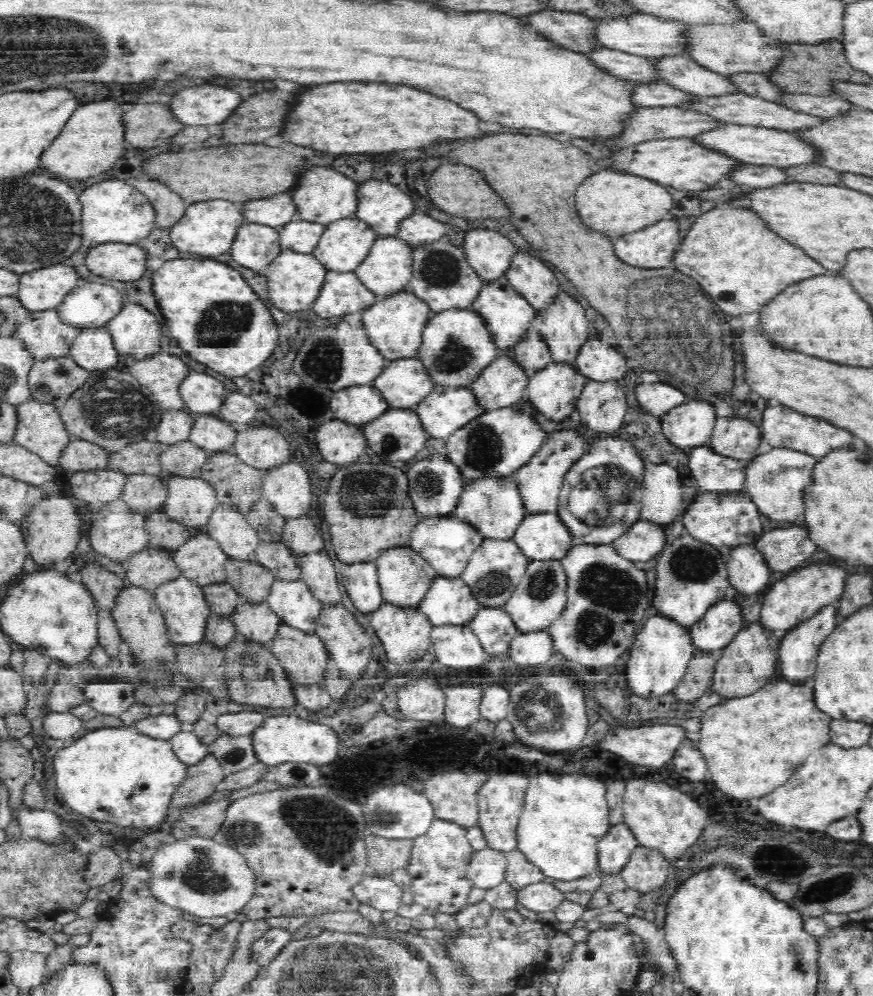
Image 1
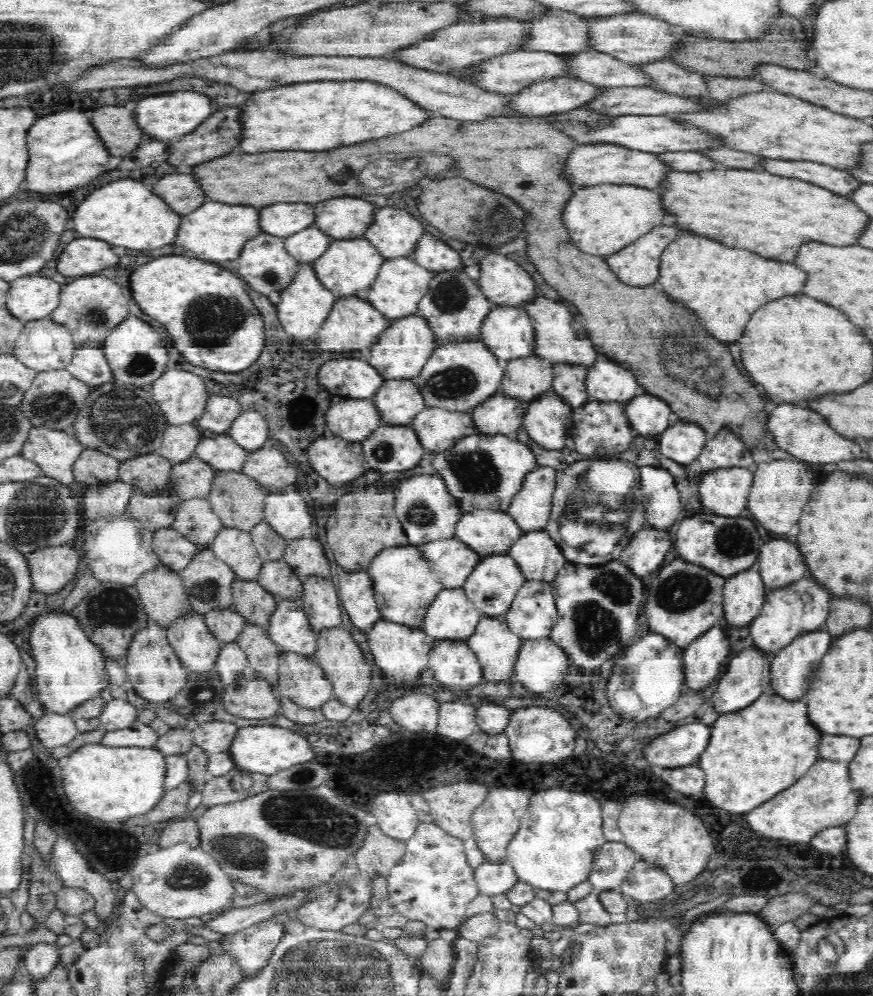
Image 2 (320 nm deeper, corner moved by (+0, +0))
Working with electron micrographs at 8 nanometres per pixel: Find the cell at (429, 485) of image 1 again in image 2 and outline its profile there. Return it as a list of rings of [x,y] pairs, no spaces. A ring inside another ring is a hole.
[[[421,474],[410,476],[408,480],[396,486],[396,516],[404,527],[411,544],[420,546],[436,538],[455,536],[455,526],[460,520],[462,511],[459,502],[450,494],[446,481],[439,474]]]

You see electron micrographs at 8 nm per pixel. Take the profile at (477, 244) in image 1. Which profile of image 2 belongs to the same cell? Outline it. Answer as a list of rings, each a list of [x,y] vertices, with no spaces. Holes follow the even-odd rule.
[[[490,253],[480,260],[479,287],[492,304],[522,306],[536,295],[535,282],[508,255]]]

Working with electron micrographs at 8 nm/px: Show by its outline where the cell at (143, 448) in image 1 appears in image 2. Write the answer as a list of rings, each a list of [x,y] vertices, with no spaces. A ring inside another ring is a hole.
[[[152,451],[122,461],[117,480],[132,484],[138,491],[158,493],[171,480],[173,466],[173,462]]]

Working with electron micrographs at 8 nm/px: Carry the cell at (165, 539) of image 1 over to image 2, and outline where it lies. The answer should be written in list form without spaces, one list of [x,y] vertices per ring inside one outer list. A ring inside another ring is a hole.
[[[171,526],[156,528],[153,533],[152,548],[159,555],[159,560],[172,570],[182,570],[200,549],[195,542]]]

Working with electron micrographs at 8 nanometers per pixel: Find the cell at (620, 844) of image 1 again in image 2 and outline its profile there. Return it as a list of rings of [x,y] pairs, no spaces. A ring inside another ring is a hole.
[[[607,841],[595,849],[592,871],[587,879],[594,892],[618,889],[632,871],[636,854],[624,842]]]

